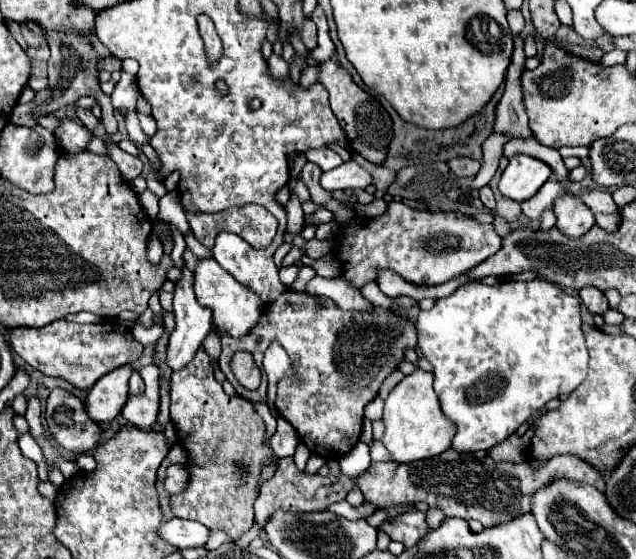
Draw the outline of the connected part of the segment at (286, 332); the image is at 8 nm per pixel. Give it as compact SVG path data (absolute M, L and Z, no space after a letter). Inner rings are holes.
M294 291L282 293L274 303L266 305L260 323L254 331L250 331L242 339L232 339L232 337L222 337L222 355L220 355L220 369L224 371L226 379L234 385L234 389L252 401L267 401L268 380L262 366L262 355L268 349L268 345L278 339L282 347L288 351L288 357L294 365L294 377L286 377L278 381L278 395L276 395L276 409L278 413L298 431L298 437L302 443L310 447L312 453L328 459L328 461L338 461L342 459L360 439L362 433L362 415L364 407L370 399L378 395L378 389L382 381L398 369L398 363L404 359L404 349L406 347L416 347L416 327L410 323L406 315L400 315L398 311L388 311L374 307L368 313L360 311L342 311L334 305L334 301L326 299L324 303L314 301L310 295L302 295L306 301L300 305L300 309L294 311ZM236 351L248 351L254 357L254 363L258 365L262 373L262 381L256 391L248 391L242 387L234 373L232 373L232 357Z

